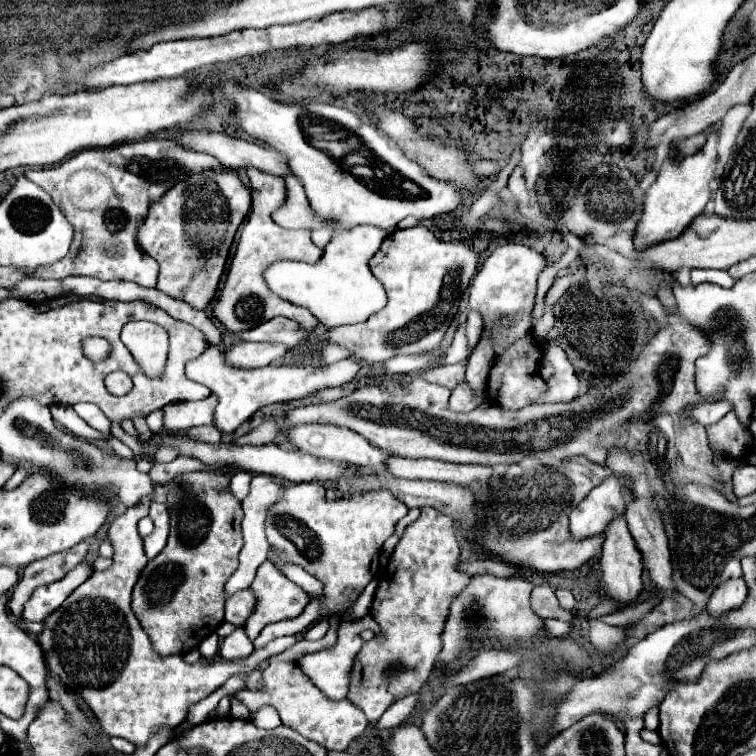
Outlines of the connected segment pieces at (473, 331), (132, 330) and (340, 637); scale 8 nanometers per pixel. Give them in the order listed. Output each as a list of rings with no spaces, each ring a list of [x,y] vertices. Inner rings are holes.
[[[470,310],[470,314],[468,314],[468,328],[466,328],[470,348],[474,348],[474,346],[476,346],[476,340],[480,338],[480,332],[482,332],[482,326],[484,326],[484,322],[482,322],[480,312]]]
[[[130,322],[122,328],[122,342],[148,376],[160,376],[167,359],[168,333],[154,322]]]
[[[366,614],[364,618],[358,618],[358,620],[350,620],[350,622],[340,622],[337,630],[337,641],[335,645],[328,651],[319,651],[311,654],[307,654],[302,657],[302,660],[298,662],[300,668],[304,670],[304,674],[324,692],[324,696],[332,698],[332,700],[342,700],[348,696],[348,690],[350,690],[350,670],[352,670],[352,662],[354,662],[354,656],[356,652],[362,648],[362,640],[360,640],[360,632],[362,630],[372,630],[376,636],[380,634],[380,626],[378,622]]]

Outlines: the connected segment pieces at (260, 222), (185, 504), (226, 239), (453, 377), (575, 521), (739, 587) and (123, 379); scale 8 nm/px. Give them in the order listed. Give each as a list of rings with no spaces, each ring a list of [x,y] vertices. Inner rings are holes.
[[[246,168],[246,172],[252,188],[252,210],[240,232],[240,242],[232,256],[222,292],[214,302],[214,316],[222,322],[224,328],[254,328],[256,320],[272,320],[274,316],[286,316],[290,320],[296,320],[304,332],[310,332],[314,326],[318,326],[318,320],[308,310],[296,308],[294,304],[288,304],[286,300],[280,300],[274,292],[270,292],[264,284],[262,272],[272,260],[282,258],[314,264],[322,258],[322,250],[312,244],[308,230],[284,230],[272,222],[270,214],[284,202],[284,180],[260,172],[258,168]]]
[[[186,472],[186,474],[178,474],[176,478],[168,480],[162,484],[162,490],[166,494],[166,506],[168,506],[168,512],[170,512],[170,536],[168,536],[168,544],[164,546],[164,550],[152,558],[144,570],[140,572],[140,578],[132,590],[132,612],[136,614],[136,618],[140,620],[142,628],[146,630],[146,634],[150,636],[154,648],[158,654],[162,656],[168,656],[168,654],[184,654],[192,648],[196,648],[202,638],[206,638],[208,634],[212,634],[222,622],[224,622],[224,602],[226,602],[226,596],[224,596],[224,584],[226,580],[234,574],[234,570],[238,568],[238,552],[242,548],[242,532],[240,532],[240,522],[242,522],[242,508],[240,508],[240,502],[232,496],[230,492],[230,478],[222,472]]]
[[[226,168],[190,174],[182,182],[174,184],[160,200],[154,200],[144,224],[138,228],[138,242],[142,250],[160,264],[156,288],[192,304],[198,310],[204,310],[214,300],[234,234],[248,210],[250,190],[246,190],[242,180]],[[200,212],[216,216],[220,224],[198,224]],[[194,236],[196,240],[192,240]]]
[[[458,362],[458,364],[438,364],[426,372],[422,372],[422,378],[428,380],[428,382],[434,382],[434,384],[440,384],[440,386],[446,386],[450,390],[448,394],[448,400],[452,392],[452,388],[456,388],[462,380],[464,380],[464,372],[466,372],[466,364],[464,362]]]
[[[614,476],[606,478],[600,486],[596,486],[570,514],[570,536],[574,540],[598,536],[604,532],[606,524],[612,520],[612,516],[624,514],[624,504],[630,500],[630,492],[624,488],[624,480],[616,480]]]
[[[736,578],[736,580],[726,580],[722,582],[710,596],[708,600],[708,612],[710,614],[724,614],[732,608],[738,608],[742,602],[744,602],[744,596],[746,596],[746,584],[742,578]]]
[[[122,371],[112,372],[105,378],[105,386],[113,395],[124,395],[128,393],[132,387],[132,379]]]

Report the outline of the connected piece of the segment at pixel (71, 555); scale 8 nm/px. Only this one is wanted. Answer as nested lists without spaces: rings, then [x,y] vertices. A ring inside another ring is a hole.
[[[80,542],[76,544],[76,548],[70,548],[68,552],[58,552],[58,554],[46,556],[44,560],[36,560],[28,564],[22,572],[22,580],[14,586],[10,602],[8,602],[12,614],[20,618],[24,602],[30,598],[30,594],[38,586],[62,580],[70,570],[74,570],[84,560],[86,552],[88,552],[88,544]]]

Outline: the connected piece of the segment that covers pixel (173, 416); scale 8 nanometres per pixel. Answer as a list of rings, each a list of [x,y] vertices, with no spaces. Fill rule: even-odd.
[[[214,394],[198,402],[168,404],[168,408],[164,408],[164,428],[172,432],[182,432],[192,426],[214,424],[216,404],[218,404],[218,398]]]

